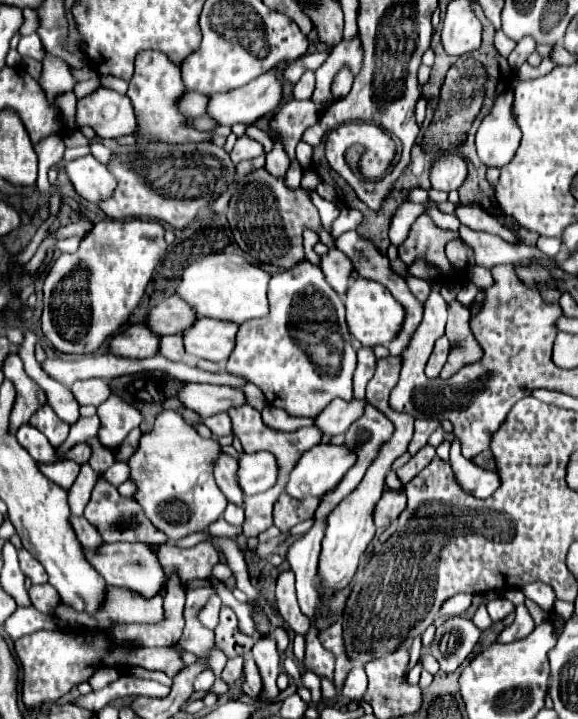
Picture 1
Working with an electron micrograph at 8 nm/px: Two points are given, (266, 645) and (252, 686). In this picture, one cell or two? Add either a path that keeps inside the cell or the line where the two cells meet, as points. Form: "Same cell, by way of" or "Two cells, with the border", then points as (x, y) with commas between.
Two cells, with the border (250, 656), (253, 657), (253, 659), (256, 661), (256, 664), (258, 665), (260, 671), (260, 676), (262, 677), (263, 692), (261, 697)

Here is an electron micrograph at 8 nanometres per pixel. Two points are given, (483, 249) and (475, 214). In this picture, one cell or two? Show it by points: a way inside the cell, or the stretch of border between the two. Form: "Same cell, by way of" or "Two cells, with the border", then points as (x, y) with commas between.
Two cells, with the border (461, 224), (465, 224), (468, 228), (472, 228), (475, 231), (500, 236), (500, 238), (503, 238), (510, 244), (523, 243)

